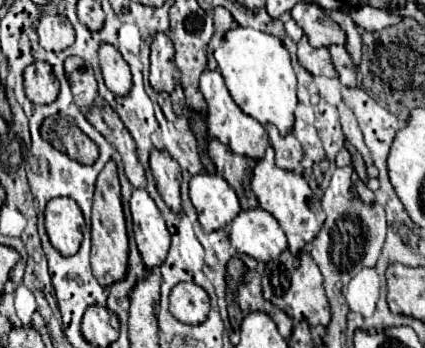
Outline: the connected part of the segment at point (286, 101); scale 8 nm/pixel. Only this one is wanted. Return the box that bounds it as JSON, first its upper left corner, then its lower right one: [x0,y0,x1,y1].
[215,27,297,137]

